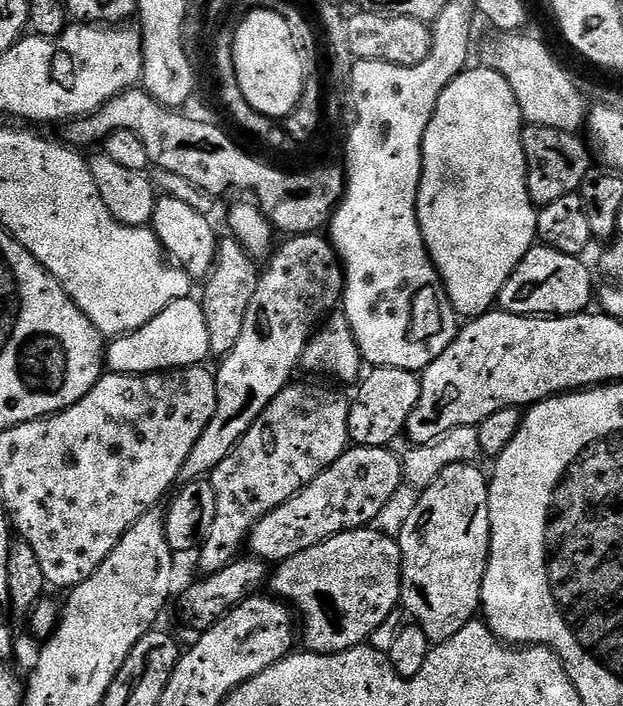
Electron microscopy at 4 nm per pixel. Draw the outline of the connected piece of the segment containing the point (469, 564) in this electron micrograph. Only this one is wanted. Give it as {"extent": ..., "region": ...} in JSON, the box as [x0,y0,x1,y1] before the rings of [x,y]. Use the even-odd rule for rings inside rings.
{"extent":[398,463,492,642],"region":[[[475,463],[449,464],[446,470],[436,475],[436,481],[423,489],[416,505],[408,512],[404,525],[400,528],[398,543],[404,559],[402,566],[402,586],[400,603],[403,611],[412,615],[411,619],[422,630],[426,630],[429,640],[439,642],[454,638],[458,630],[473,623],[481,611],[480,595],[482,582],[488,565],[488,551],[492,527],[490,526],[490,502],[488,501],[489,477]]]}

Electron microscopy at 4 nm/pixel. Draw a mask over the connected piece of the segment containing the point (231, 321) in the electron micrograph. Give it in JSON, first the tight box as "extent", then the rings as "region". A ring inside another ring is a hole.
{"extent":[202,234,262,354],"region":[[[231,234],[225,236],[225,240],[223,237],[219,241],[216,265],[206,278],[202,295],[206,326],[210,330],[210,346],[216,354],[227,354],[238,343],[242,326],[246,326],[246,310],[250,310],[250,302],[256,293],[262,271],[261,265],[256,265],[259,264],[257,257],[248,252],[240,240]]]}

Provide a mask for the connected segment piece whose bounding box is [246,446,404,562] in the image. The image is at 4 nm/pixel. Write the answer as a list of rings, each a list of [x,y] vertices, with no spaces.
[[[349,447],[314,482],[254,526],[246,541],[247,551],[259,560],[279,562],[310,550],[310,546],[318,546],[331,536],[369,527],[404,484],[404,467],[400,465],[399,455],[392,451],[391,447]]]

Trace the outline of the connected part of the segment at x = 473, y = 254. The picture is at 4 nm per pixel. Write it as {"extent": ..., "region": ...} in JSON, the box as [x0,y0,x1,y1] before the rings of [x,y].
{"extent":[416,66,537,318],"region":[[[491,66],[469,67],[448,83],[436,103],[424,135],[424,173],[416,209],[422,238],[457,313],[464,318],[483,316],[499,301],[502,286],[522,258],[537,243],[537,205],[528,193],[528,163],[524,153],[526,121],[510,90],[510,82]]]}

